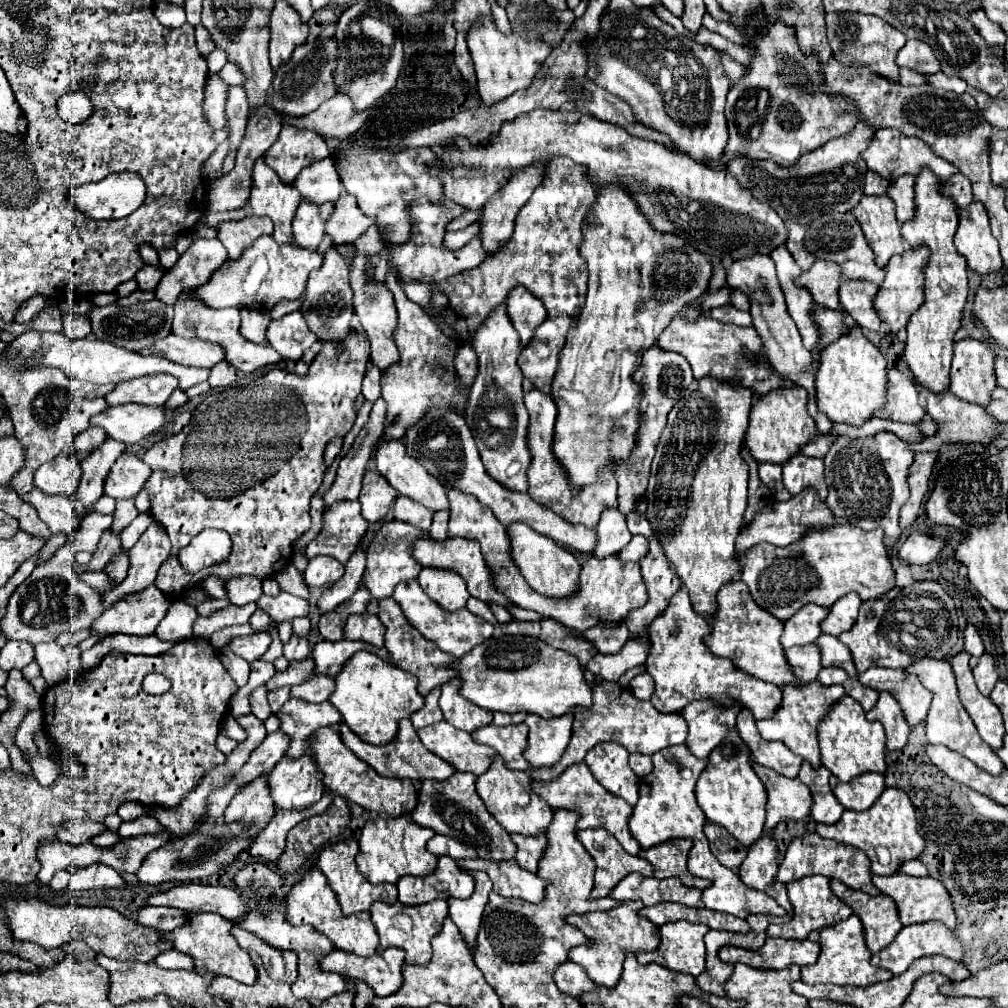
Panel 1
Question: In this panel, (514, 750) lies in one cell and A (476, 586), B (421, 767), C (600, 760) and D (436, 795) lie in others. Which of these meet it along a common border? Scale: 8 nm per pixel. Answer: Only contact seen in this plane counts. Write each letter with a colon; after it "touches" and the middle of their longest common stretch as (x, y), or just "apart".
A: apart
B: apart
C: apart
D: apart

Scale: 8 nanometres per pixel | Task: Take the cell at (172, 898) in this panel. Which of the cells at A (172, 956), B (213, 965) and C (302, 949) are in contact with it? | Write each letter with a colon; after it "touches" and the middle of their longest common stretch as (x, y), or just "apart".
A: apart
B: touches (212, 912)
C: touches (241, 901)

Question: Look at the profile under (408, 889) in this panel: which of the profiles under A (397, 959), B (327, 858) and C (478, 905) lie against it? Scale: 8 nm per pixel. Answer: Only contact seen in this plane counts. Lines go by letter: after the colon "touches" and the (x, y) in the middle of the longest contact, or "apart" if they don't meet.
A: apart
B: touches (397, 892)
C: touches (465, 897)

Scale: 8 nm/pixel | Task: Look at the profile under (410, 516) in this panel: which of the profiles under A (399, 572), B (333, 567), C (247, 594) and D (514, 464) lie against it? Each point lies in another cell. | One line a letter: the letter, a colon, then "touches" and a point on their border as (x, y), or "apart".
A: touches (411, 524)
B: apart
C: apart
D: apart

